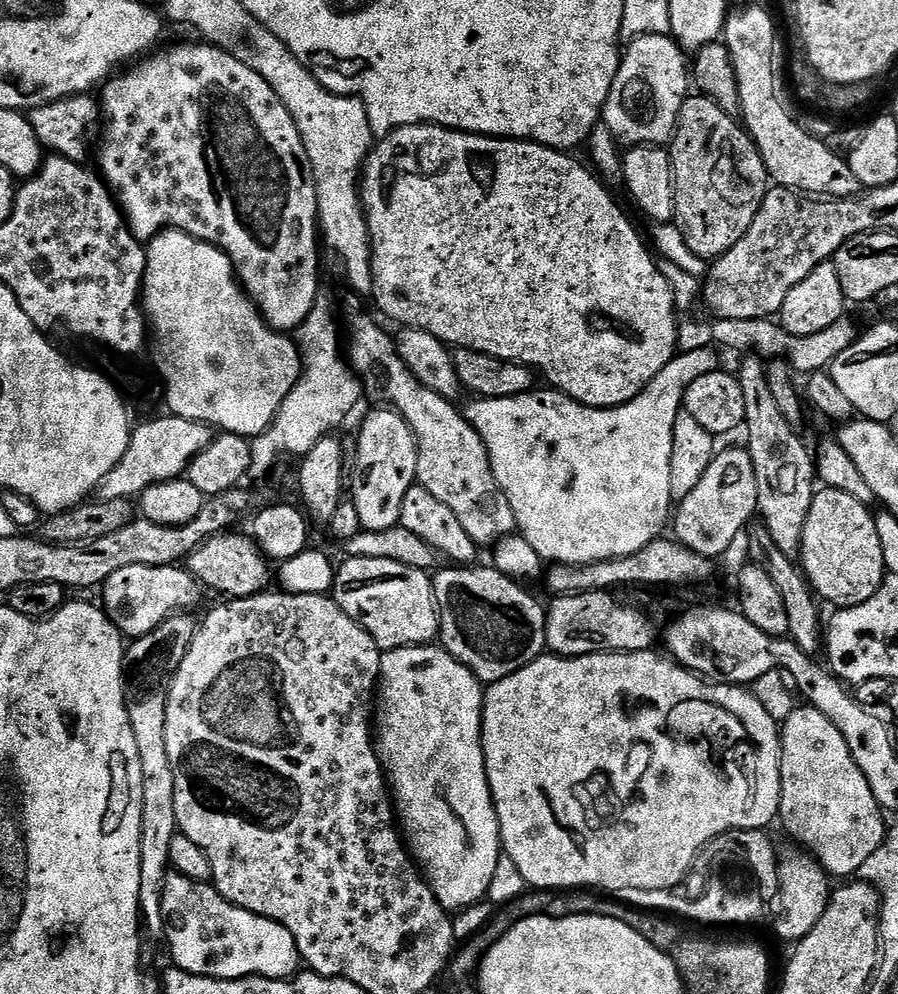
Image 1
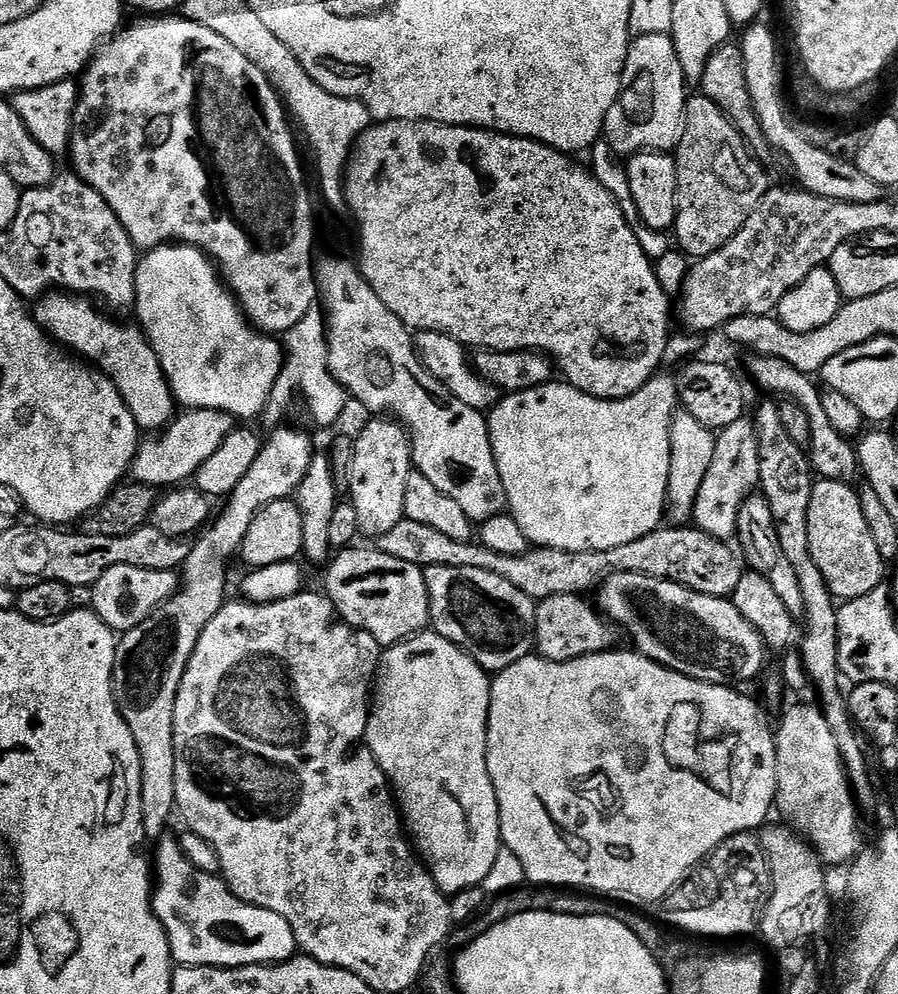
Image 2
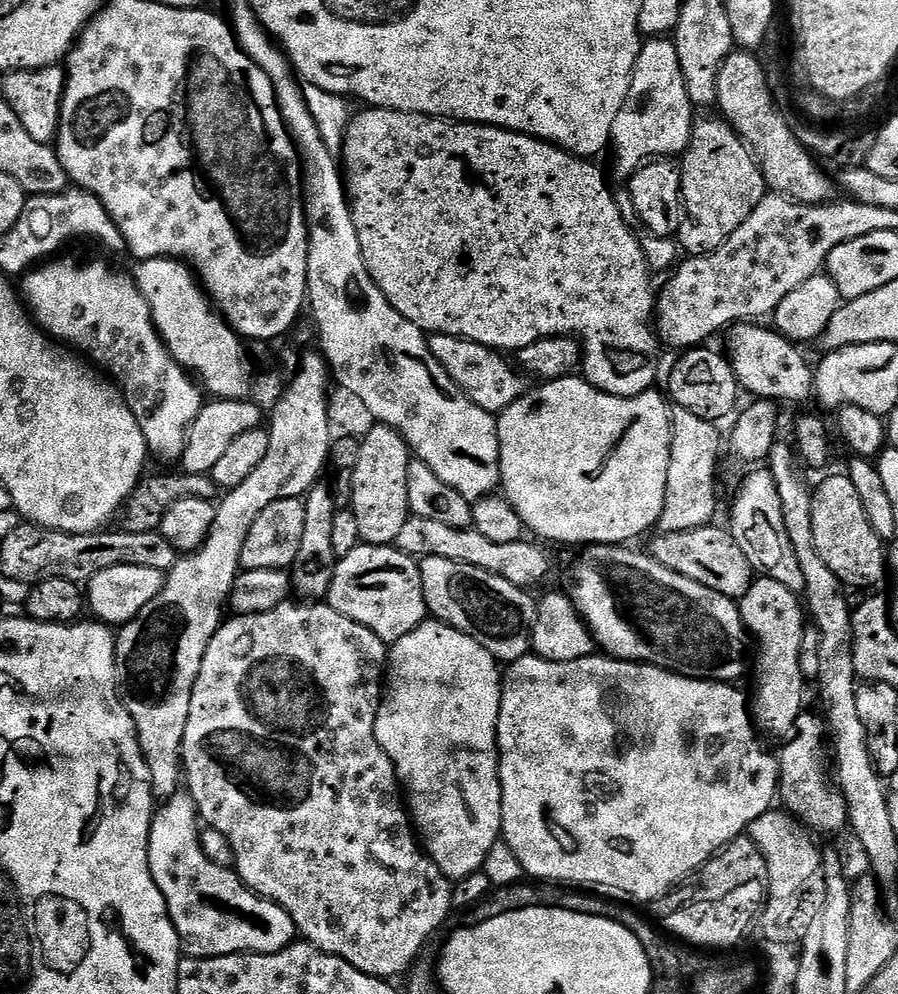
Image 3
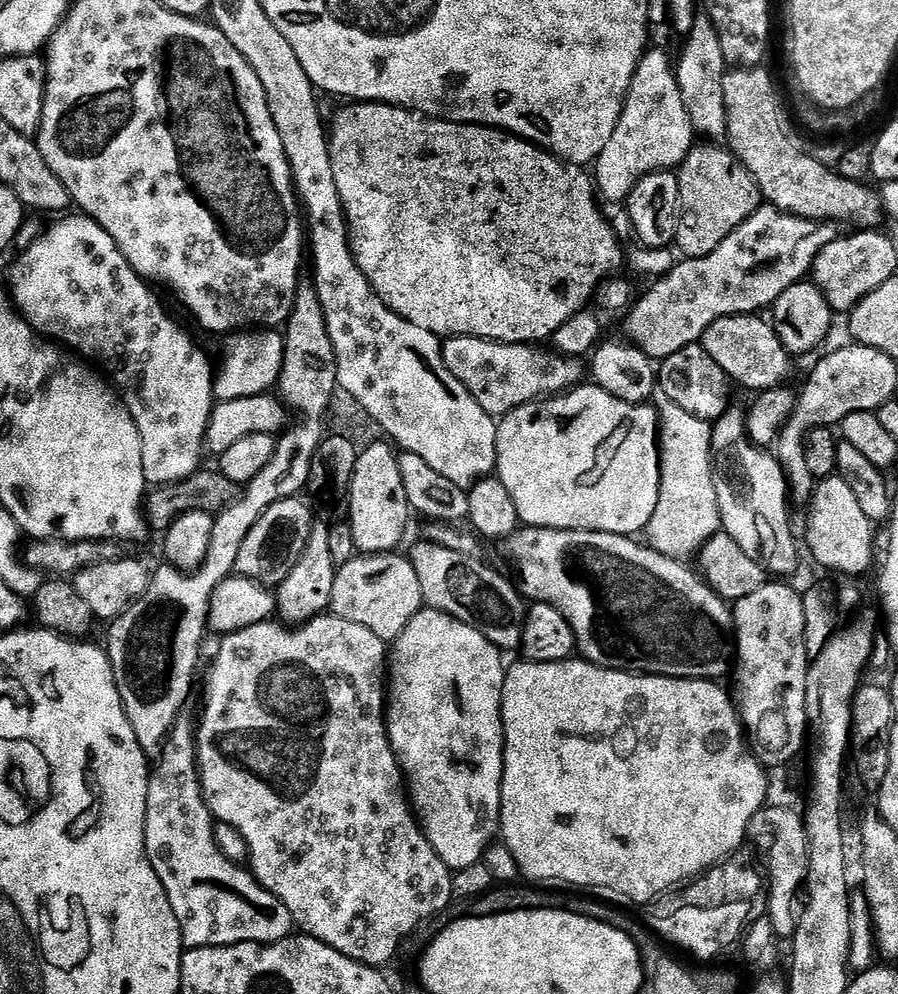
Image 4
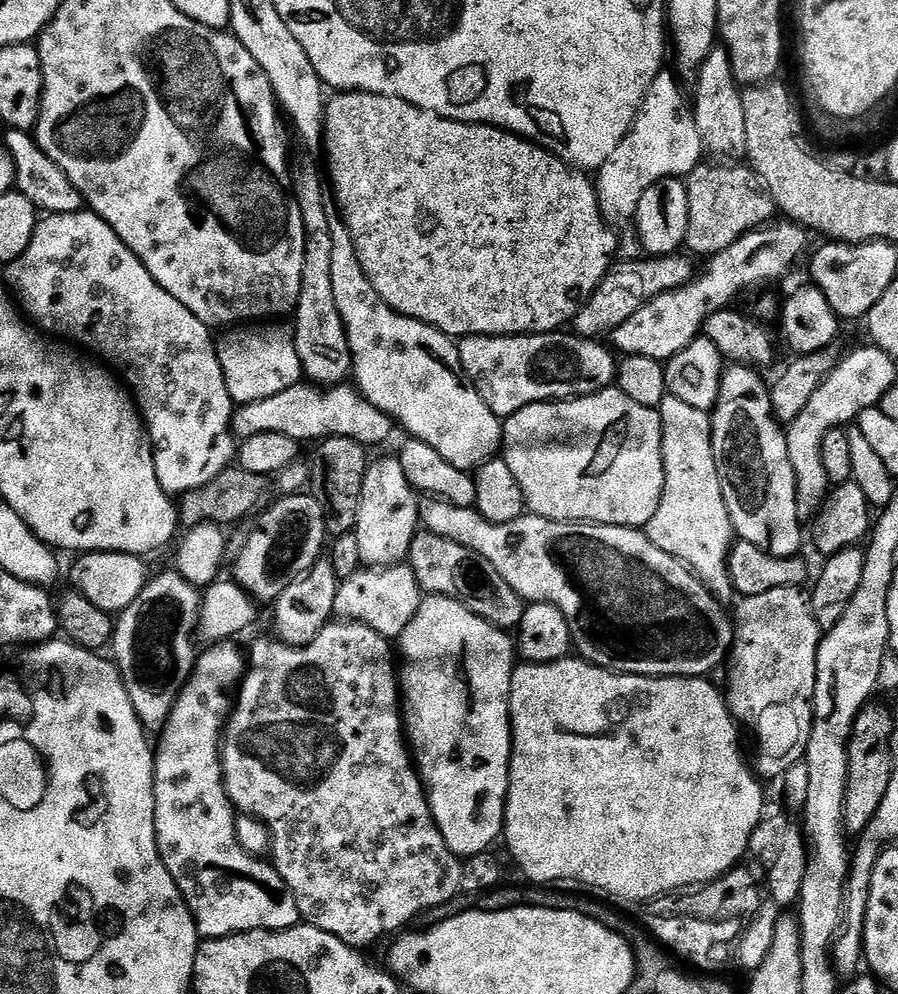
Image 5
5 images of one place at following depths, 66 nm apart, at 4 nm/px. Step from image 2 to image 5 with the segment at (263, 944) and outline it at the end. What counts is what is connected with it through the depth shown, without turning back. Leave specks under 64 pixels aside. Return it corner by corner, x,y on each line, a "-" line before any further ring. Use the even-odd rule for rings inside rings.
221,642
205,647
197,655
192,677
184,683
180,697
174,702
170,718
159,733
160,745
155,745
154,766
154,822
156,823
156,849
170,870
170,878
178,886
196,923
196,931
204,940
222,938
250,930
281,932
301,923
300,911
294,894
286,886
267,859
252,856
243,849
236,837
238,813
232,806
224,785
224,771
220,765
220,745
224,726
232,715
233,692
244,678
245,653
240,653
236,642

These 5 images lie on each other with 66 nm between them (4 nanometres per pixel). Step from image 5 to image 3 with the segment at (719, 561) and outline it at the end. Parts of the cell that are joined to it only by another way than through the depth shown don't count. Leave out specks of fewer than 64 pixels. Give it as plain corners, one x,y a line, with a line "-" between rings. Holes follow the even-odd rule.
678,407
672,413
672,445
670,446
670,466
666,478
666,498
664,509
658,525
661,533
689,532
695,528
707,528
713,523
712,515
716,512
716,463
720,460
720,432
711,420
698,418
698,414
690,414
690,410

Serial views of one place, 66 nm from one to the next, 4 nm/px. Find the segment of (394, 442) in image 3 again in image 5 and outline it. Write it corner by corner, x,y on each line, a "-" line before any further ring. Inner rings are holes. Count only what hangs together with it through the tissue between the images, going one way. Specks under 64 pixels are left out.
399,459
376,460
368,465
368,473
362,482
362,494
358,506
358,518
354,534
358,538
360,562
364,566
387,566
407,561
408,551
414,542
420,524
420,505
418,492
406,478

